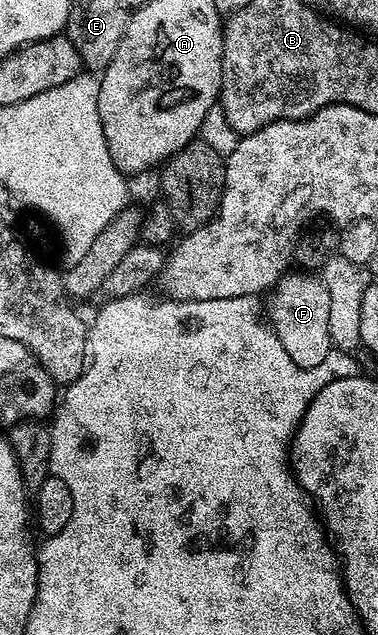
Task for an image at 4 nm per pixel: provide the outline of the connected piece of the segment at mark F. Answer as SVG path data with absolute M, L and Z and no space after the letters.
M284 274L269 301L269 325L299 368L316 368L333 349L329 337L329 293L322 280L307 275Z

